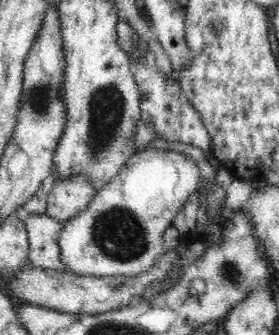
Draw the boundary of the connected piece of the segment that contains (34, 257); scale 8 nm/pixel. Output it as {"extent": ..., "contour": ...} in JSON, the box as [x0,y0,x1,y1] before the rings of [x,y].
{"extent":[16,207,66,270],"contour":[[[24,207],[19,208],[16,213],[28,231],[29,262],[41,269],[66,270],[58,244],[64,222],[55,220],[46,213],[30,214]]]}

